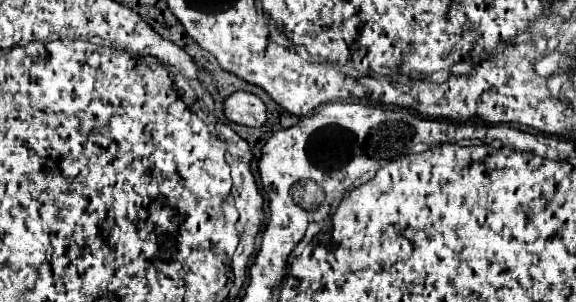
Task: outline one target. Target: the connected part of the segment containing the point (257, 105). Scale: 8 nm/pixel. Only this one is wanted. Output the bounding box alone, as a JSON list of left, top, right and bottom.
[224,92,266,126]

